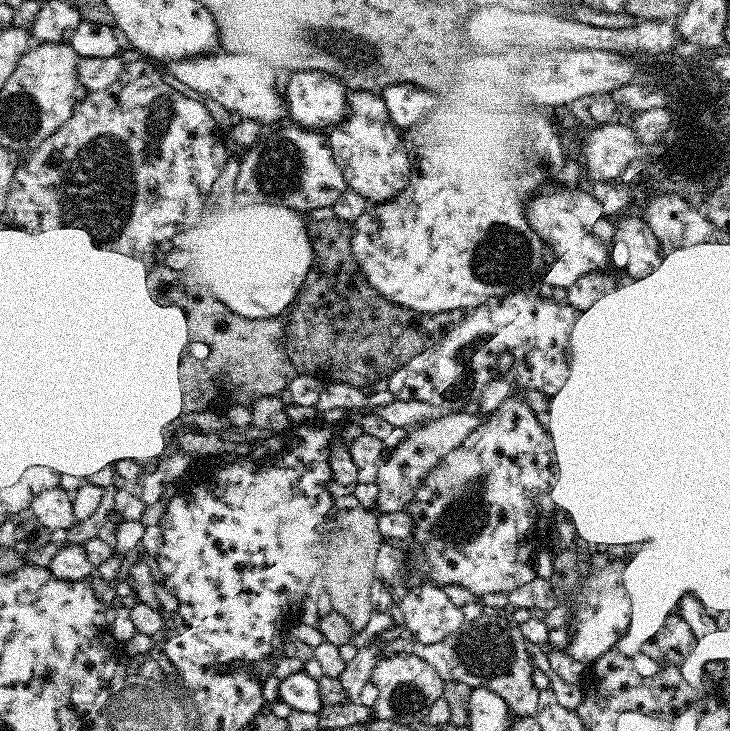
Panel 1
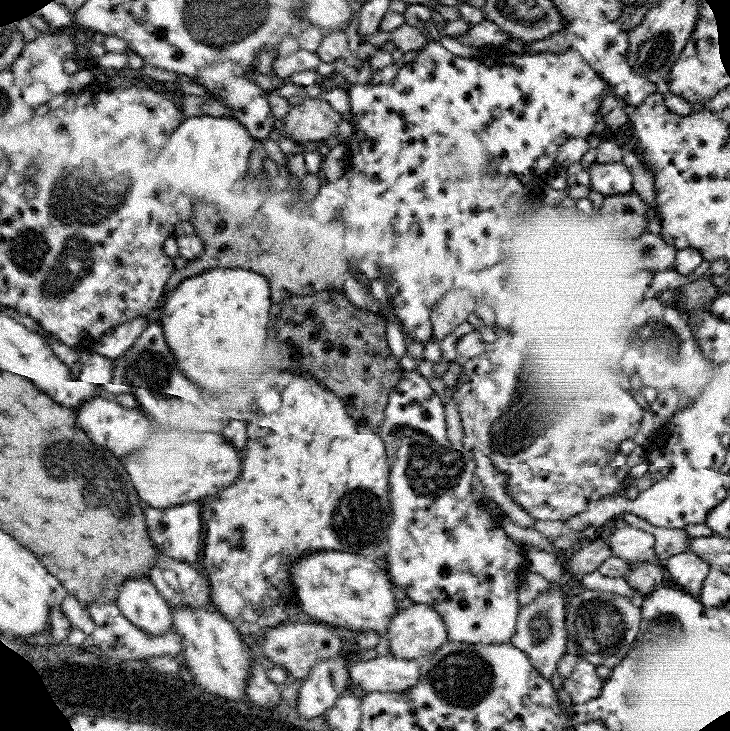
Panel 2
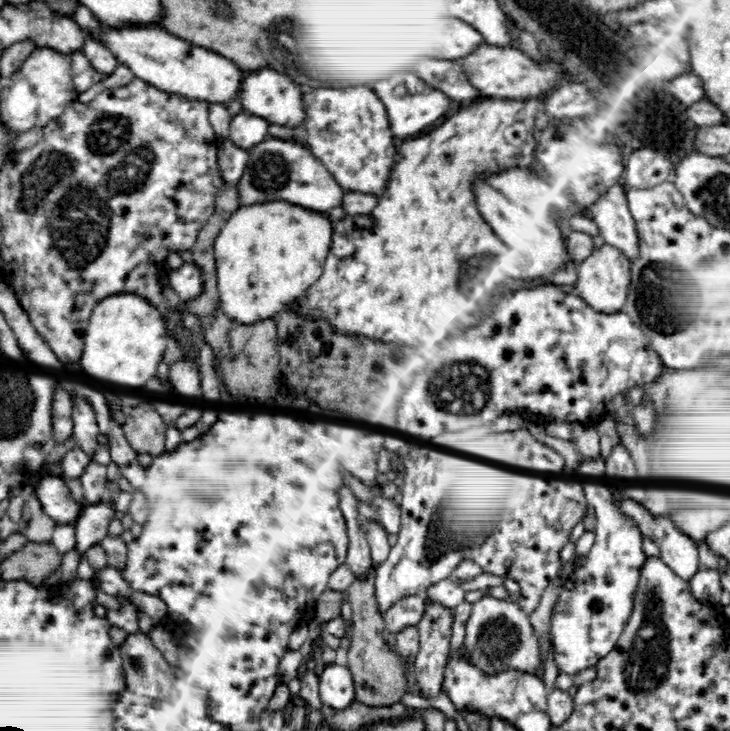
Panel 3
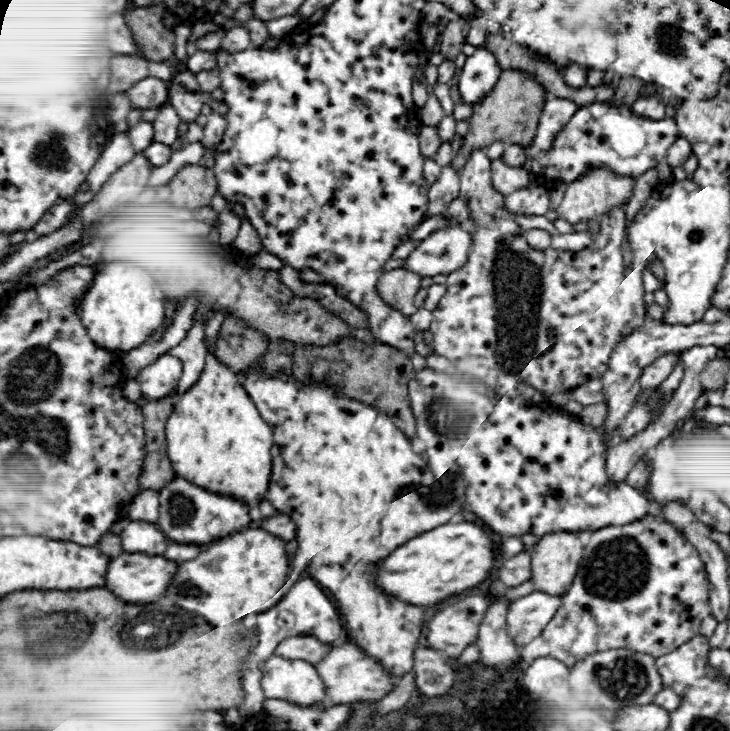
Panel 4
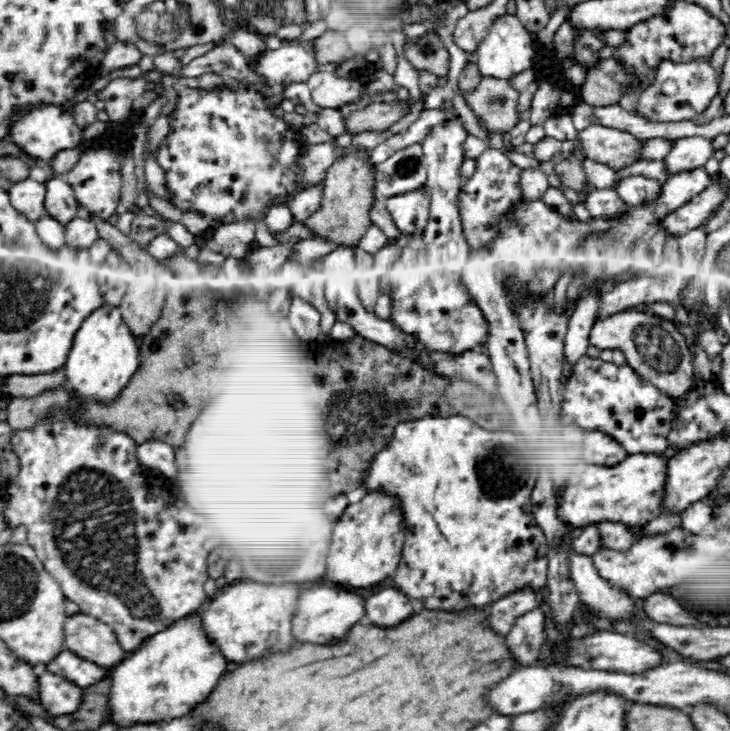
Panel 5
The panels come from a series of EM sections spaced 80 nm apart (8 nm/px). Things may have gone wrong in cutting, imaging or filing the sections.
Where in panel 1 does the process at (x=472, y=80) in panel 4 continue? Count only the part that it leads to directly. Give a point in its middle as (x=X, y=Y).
(x=299, y=690)

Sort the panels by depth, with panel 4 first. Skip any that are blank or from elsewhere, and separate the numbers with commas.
4, 3, 2, 1, 5

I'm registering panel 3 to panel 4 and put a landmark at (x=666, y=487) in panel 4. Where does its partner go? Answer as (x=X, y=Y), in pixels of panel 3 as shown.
(x=674, y=398)

